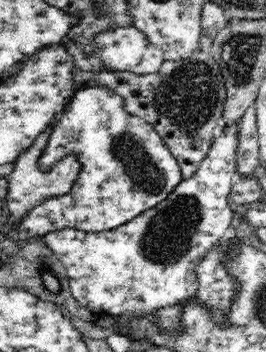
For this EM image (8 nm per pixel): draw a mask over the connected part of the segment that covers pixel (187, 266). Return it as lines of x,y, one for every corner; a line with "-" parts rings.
241,117
222,124
207,157
201,162
199,171
193,175
193,179
184,180
165,202
151,208
145,215
107,231
86,233
66,228
51,231
39,238
66,267
71,291
81,305
101,315
122,315
168,307
180,303
179,301
185,297
195,295
197,291
195,263
219,242
233,219
233,209
229,203
234,185
233,177
239,171
240,119

